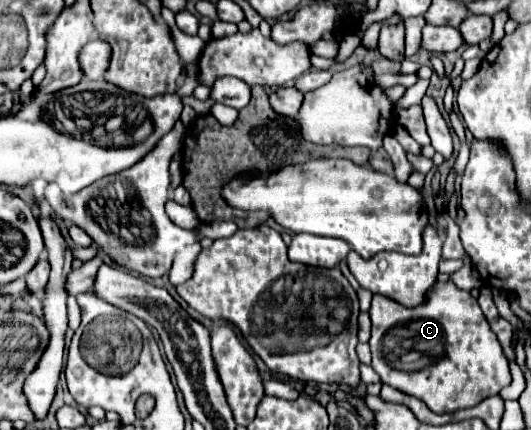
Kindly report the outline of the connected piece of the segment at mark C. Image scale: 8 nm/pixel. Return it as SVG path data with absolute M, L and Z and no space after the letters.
M452 281L434 283L426 291L426 303L402 307L400 303L374 295L372 319L372 367L382 383L424 401L434 413L454 413L478 405L490 395L510 385L512 375L502 347L488 327L478 301Z

